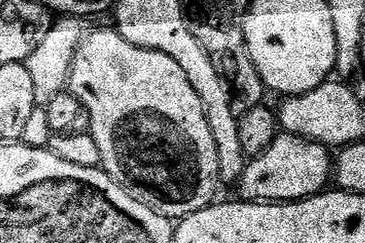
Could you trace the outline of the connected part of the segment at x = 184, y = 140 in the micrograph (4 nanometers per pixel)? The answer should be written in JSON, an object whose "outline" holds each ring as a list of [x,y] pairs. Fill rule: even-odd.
{"outline":[[[116,28],[97,29],[90,37],[82,36],[80,38],[77,50],[73,56],[73,62],[69,68],[69,84],[68,92],[72,93],[75,99],[79,99],[79,103],[83,103],[83,107],[89,116],[89,133],[95,139],[95,147],[99,147],[99,159],[101,160],[100,168],[105,170],[105,174],[114,181],[123,191],[127,191],[127,195],[131,195],[131,199],[135,199],[143,207],[147,207],[159,217],[167,217],[170,219],[180,219],[182,217],[190,217],[195,211],[205,209],[214,200],[213,197],[213,177],[218,176],[217,172],[217,148],[215,141],[211,135],[211,127],[205,118],[205,108],[199,99],[197,92],[185,75],[183,69],[167,55],[163,55],[157,51],[150,49],[139,49],[127,43],[116,31]]]}

